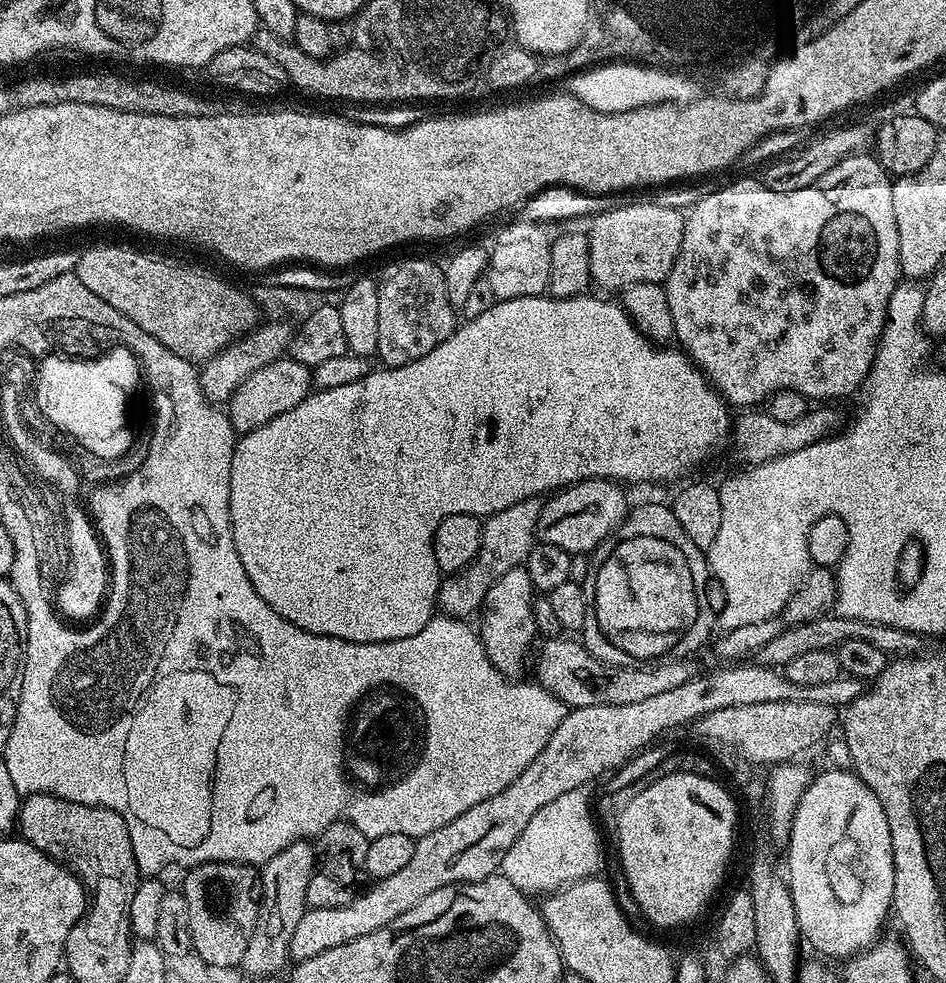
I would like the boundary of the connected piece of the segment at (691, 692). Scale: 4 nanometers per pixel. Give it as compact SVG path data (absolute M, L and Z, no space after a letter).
M736 662L720 667L724 668L705 671L690 678L690 682L682 682L682 686L666 690L654 698L646 698L643 702L630 702L627 706L582 706L565 711L550 742L546 742L534 762L530 762L530 766L526 766L526 770L522 770L522 774L518 774L506 790L498 790L498 794L486 798L486 802L478 802L478 806L470 806L466 814L458 814L454 822L446 822L446 826L441 826L439 830L419 837L410 863L403 870L398 870L398 874L375 881L369 892L361 896L359 893L346 906L308 908L304 911L298 930L294 930L294 938L290 938L291 959L299 962L314 958L314 954L322 954L322 950L362 938L362 934L370 934L386 926L386 922L394 922L398 914L406 914L410 906L422 902L426 894L442 890L442 886L469 884L497 875L502 858L506 858L506 850L514 846L518 834L526 830L530 818L534 818L546 802L554 802L554 798L566 794L566 790L591 785L591 780L626 763L639 748L646 747L651 740L658 739L671 728L691 725L706 714L714 714L714 710L754 706L758 702L805 700L840 710L853 704L866 691L865 681L851 674L842 674L834 678L834 682L822 682L822 686L798 686L790 682L783 671L755 662Z

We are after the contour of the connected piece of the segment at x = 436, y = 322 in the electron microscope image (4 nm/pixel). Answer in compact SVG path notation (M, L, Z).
M422 258L394 262L383 270L377 284L379 294L376 356L385 367L397 368L425 357L456 330L458 314L455 305L449 300L443 267L439 263L436 265Z

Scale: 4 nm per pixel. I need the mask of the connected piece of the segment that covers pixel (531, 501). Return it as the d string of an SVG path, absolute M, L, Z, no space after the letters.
M531 496L522 502L514 502L514 506L506 506L506 510L496 512L483 521L478 555L463 570L445 575L440 581L436 603L443 615L468 618L471 612L472 615L479 613L490 586L494 586L506 570L523 565L533 544L537 543L536 523L540 517L541 503L541 497Z

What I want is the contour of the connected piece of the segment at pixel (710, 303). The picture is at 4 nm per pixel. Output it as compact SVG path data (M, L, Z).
M857 154L847 156L842 162L838 162L838 166L834 166L830 170L826 170L826 174L822 174L822 178L818 178L810 186L806 186L802 190L786 190L779 192L778 190L770 190L759 179L756 180L736 180L733 184L728 184L725 188L720 188L717 192L708 192L692 209L687 209L684 217L684 233L682 234L682 246L678 250L678 258L674 262L674 266L670 270L667 280L663 281L662 287L666 294L666 302L670 302L670 314L674 322L674 340L682 349L685 356L708 377L709 384L724 397L729 405L737 404L740 410L748 410L753 406L760 406L767 401L769 396L776 392L797 392L808 397L812 402L836 402L839 396L848 396L856 387L859 389L861 385L867 381L868 371L872 369L872 363L876 357L876 346L880 342L880 336L884 333L884 326L888 323L888 303L890 302L890 294L896 289L898 281L901 279L900 271L900 247L898 246L898 226L894 218L894 194L892 193L893 177L885 171L883 165L879 163L875 155Z

